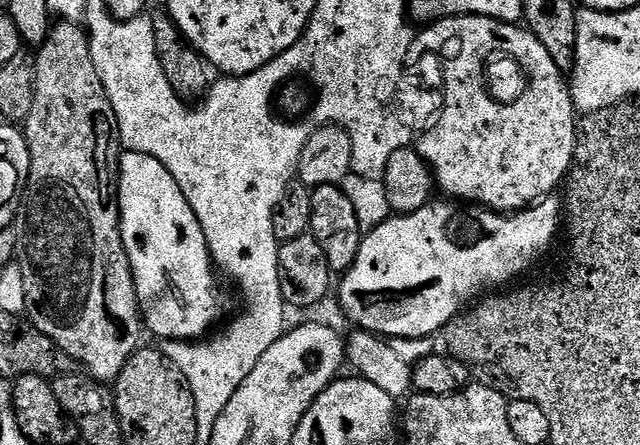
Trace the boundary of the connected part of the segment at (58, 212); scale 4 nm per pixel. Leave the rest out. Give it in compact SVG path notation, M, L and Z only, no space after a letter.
M59 22L51 28L47 39L38 45L39 57L33 60L33 91L31 94L31 109L29 118L25 122L25 135L29 146L29 158L31 169L27 179L27 187L23 189L21 197L21 223L18 225L19 248L17 263L24 272L25 311L26 319L34 324L41 334L45 334L53 343L58 345L63 352L71 357L72 361L84 364L86 375L92 380L100 382L114 382L118 380L121 370L127 364L127 360L140 347L139 328L141 332L141 313L139 300L135 296L135 279L131 273L131 263L127 257L127 251L123 245L123 235L119 229L119 205L113 195L113 172L107 169L107 151L111 148L111 136L113 140L114 110L110 100L106 96L105 86L98 76L98 70L93 64L90 54L90 42L88 30L79 22Z

